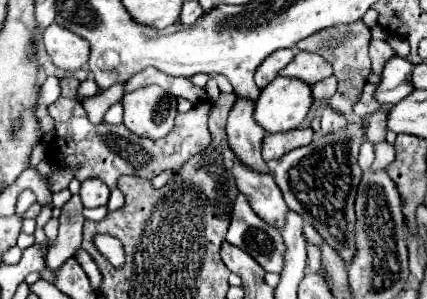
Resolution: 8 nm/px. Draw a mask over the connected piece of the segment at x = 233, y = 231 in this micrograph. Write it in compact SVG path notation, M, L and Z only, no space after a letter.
M240 192L232 204L226 240L248 252L266 272L278 272L284 266L284 242L280 232L256 218L248 200Z

